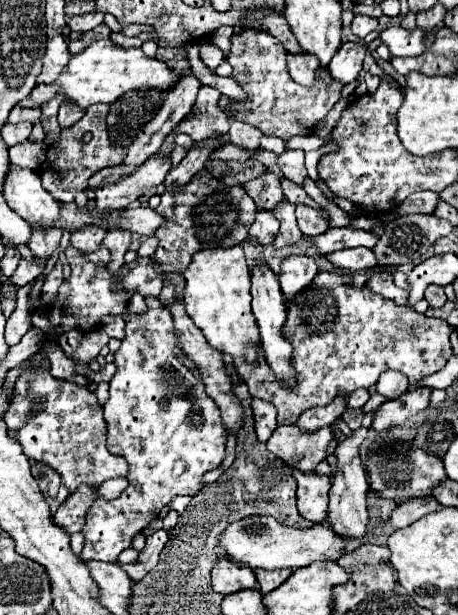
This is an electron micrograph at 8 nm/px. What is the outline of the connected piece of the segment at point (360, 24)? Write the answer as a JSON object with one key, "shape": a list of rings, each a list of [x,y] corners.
{"shape":[[[355,16],[355,20],[351,22],[351,30],[355,36],[365,38],[371,30],[377,28],[377,18],[369,18],[369,16]]]}

